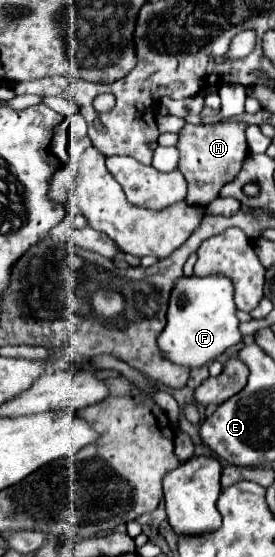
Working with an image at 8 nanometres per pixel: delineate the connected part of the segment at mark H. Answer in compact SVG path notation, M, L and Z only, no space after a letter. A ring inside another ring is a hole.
M216 122L210 126L194 126L186 124L178 134L178 152L180 162L178 170L184 174L188 182L188 194L184 198L190 206L208 206L218 198L218 192L224 184L234 180L238 170L242 168L244 158L248 156L248 144L244 136L246 124L242 122Z

